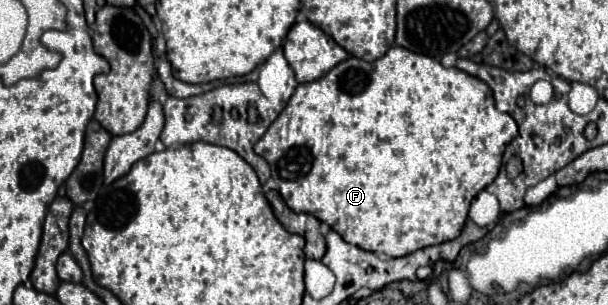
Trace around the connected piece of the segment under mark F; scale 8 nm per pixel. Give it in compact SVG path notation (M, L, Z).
M395 45L373 63L367 63L357 57L349 57L343 63L335 65L321 79L297 85L287 107L279 113L279 117L267 129L267 133L255 143L255 153L261 155L269 163L271 177L279 185L279 193L291 211L315 215L319 221L327 223L335 233L339 233L347 243L353 243L359 249L385 255L385 257L405 257L409 253L415 253L417 249L447 243L459 237L467 221L467 213L469 213L469 205L473 197L493 183L493 179L497 177L501 169L503 151L515 135L517 135L517 123L513 121L511 115L497 113L491 89L481 79L471 77L465 71L459 71L455 67L447 69L439 61L427 55L419 55L419 53L413 53Z

